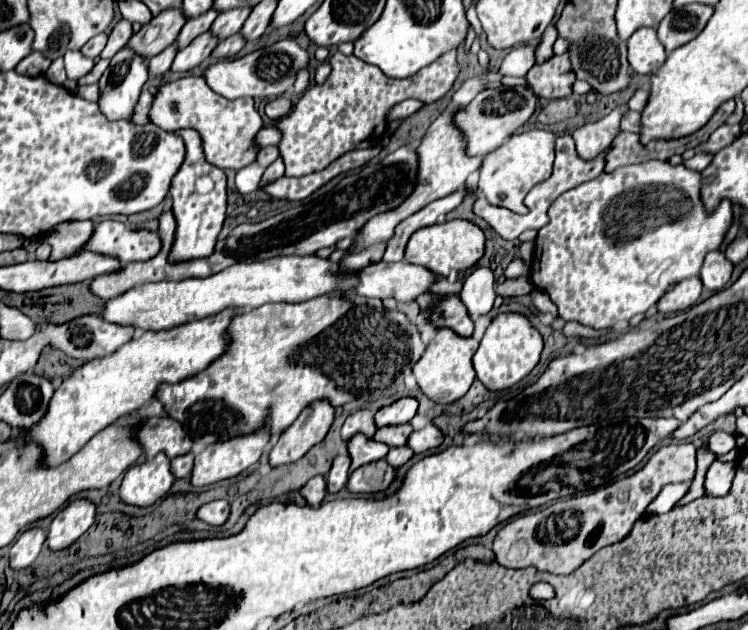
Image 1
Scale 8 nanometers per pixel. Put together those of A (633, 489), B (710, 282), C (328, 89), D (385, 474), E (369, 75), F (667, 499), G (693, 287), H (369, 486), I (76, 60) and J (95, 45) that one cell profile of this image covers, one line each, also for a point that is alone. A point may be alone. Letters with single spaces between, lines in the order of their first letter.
A
B
C E
D H
F
G
I
J

